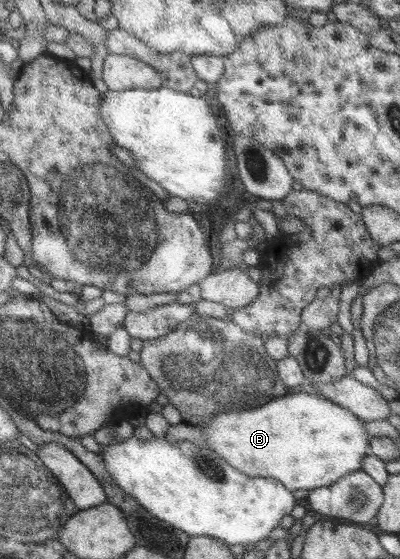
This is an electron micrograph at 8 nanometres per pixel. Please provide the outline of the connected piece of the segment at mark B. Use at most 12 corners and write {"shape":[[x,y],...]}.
{"shape":[[307,392],[217,413],[205,447],[293,491],[363,469],[352,410]]}

